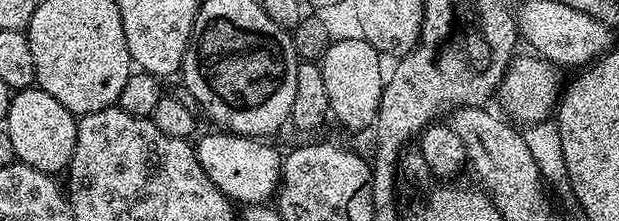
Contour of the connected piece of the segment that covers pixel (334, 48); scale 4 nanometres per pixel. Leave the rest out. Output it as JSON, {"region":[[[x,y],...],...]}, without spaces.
{"region":[[[362,38],[354,39],[336,39],[327,47],[327,53],[321,61],[323,67],[321,86],[327,95],[327,107],[332,117],[336,116],[349,128],[370,129],[379,112],[385,83],[385,68],[383,72],[383,64],[379,61],[380,49],[374,48],[369,41]]]}

